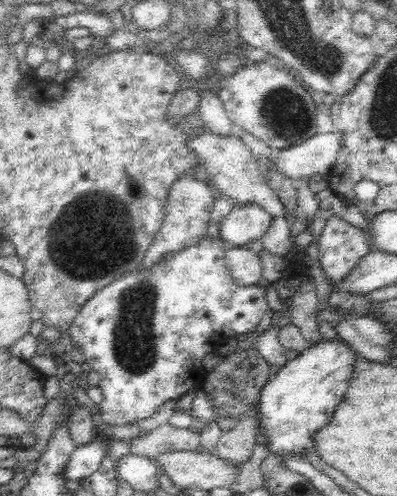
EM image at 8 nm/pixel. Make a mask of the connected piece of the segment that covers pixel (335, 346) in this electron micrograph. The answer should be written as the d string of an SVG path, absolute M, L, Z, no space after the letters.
M342 339L323 340L318 343L311 343L302 351L298 352L295 358L288 360L278 371L273 373L271 378L263 385L259 393L259 404L257 417L259 426L257 433L257 443L263 443L277 456L288 455L288 453L298 453L302 455L304 451L314 450L312 437L322 425L330 421L334 409L340 405L342 397L347 393L353 371L356 367L357 351Z

